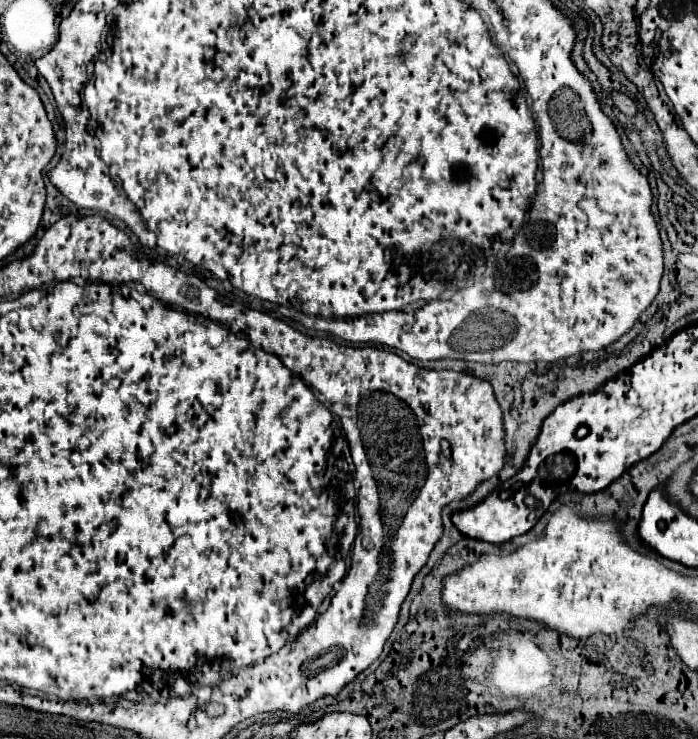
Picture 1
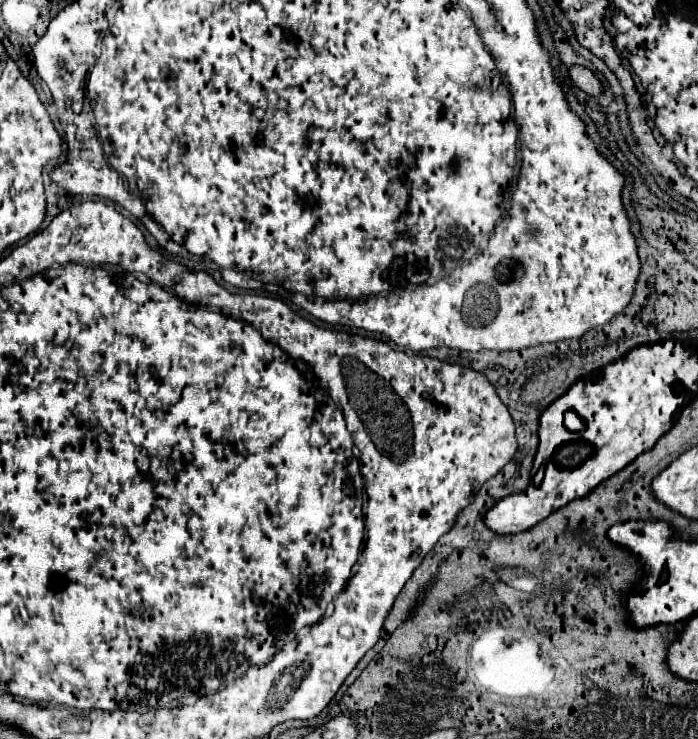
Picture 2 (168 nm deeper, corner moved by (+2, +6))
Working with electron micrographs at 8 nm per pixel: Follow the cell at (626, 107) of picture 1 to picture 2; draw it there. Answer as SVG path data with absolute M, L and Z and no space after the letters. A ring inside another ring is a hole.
M576 64L570 66L568 68L568 78L570 78L572 86L580 88L586 94L592 94L592 96L600 96L602 94L600 80L592 74L592 70L588 70L584 66L576 66Z

